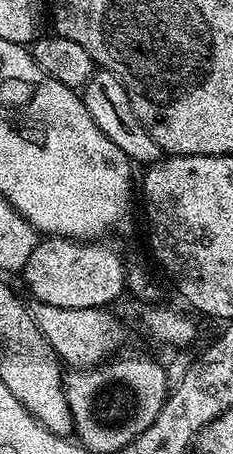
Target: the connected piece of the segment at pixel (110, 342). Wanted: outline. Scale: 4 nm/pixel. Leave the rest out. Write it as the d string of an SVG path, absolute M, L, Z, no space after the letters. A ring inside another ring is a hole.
M37 302L31 308L32 319L48 344L69 368L98 367L121 350L128 331L124 323L108 307L94 309L62 309L58 305ZM69 363L69 364L68 364Z

